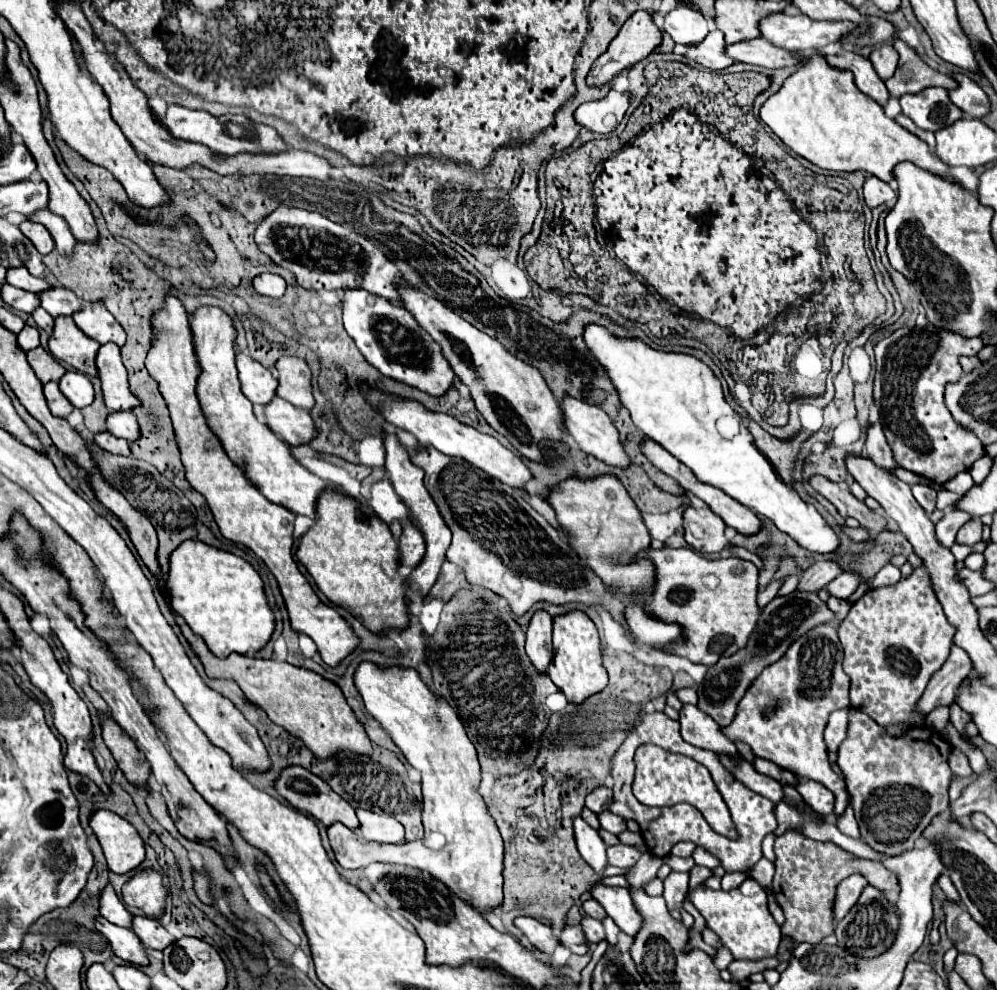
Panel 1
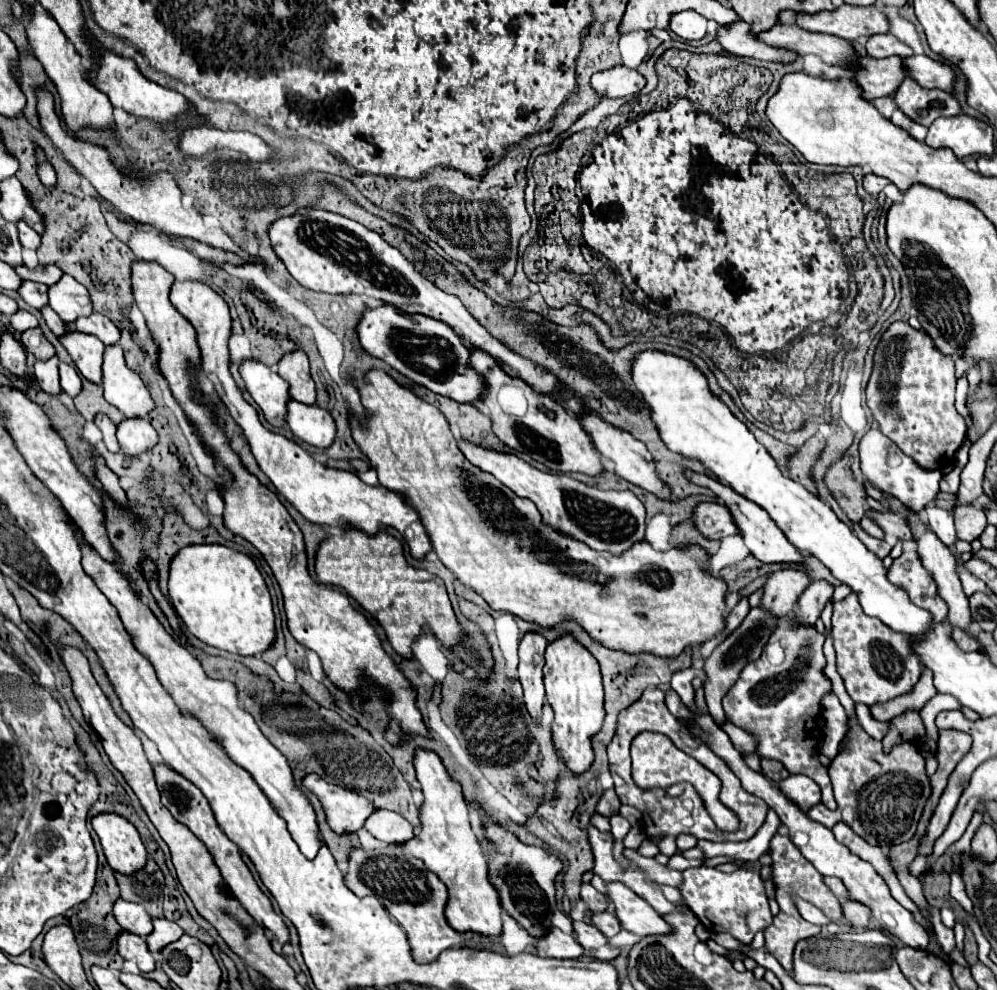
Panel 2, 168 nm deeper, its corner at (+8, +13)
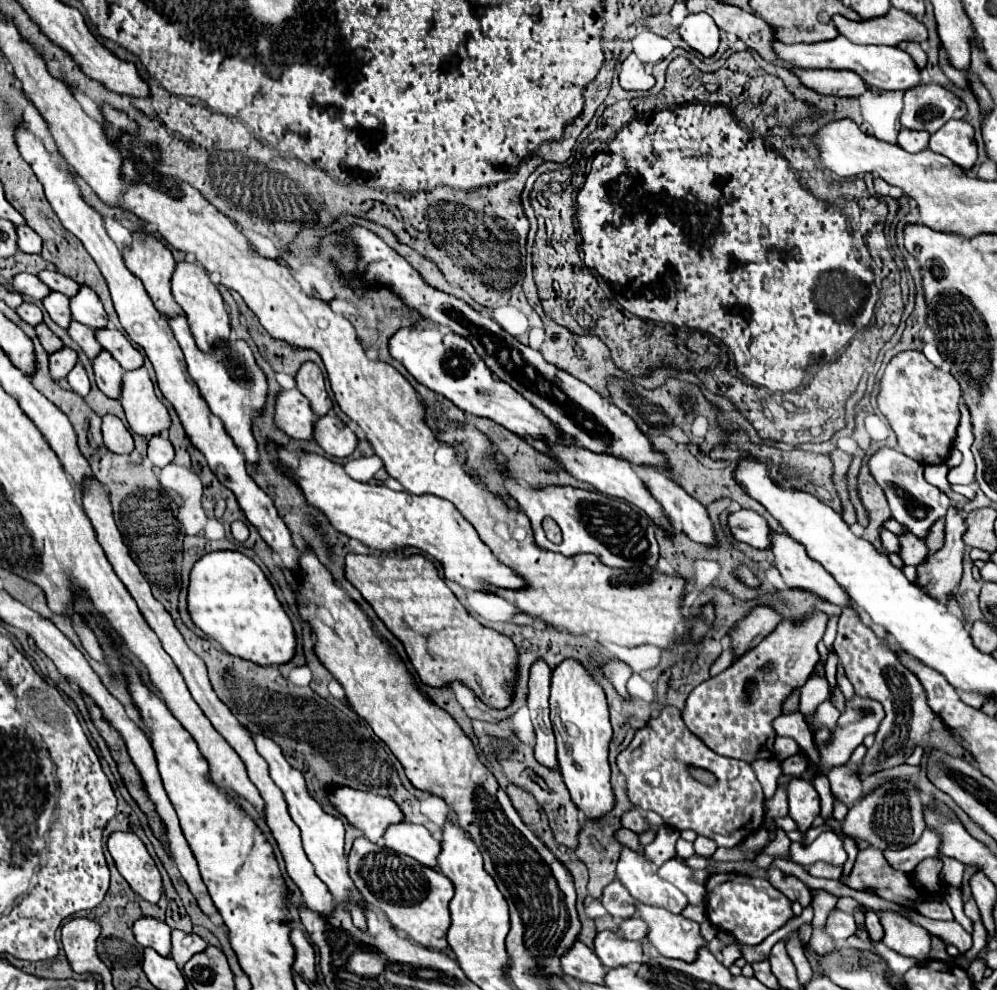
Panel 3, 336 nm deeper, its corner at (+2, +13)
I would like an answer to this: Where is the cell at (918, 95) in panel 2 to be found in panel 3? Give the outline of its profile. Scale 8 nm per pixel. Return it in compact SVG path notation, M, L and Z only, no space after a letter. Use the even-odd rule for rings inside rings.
M937 83L917 85L905 91L905 107L901 113L901 127L923 129L935 133L949 119L963 119L967 115L965 103Z

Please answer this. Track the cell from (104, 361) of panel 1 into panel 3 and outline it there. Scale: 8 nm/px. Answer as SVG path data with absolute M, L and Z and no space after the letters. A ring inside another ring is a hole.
M145 367L125 373L125 385L121 391L121 405L125 409L129 427L141 437L155 437L169 431L171 417L163 401L155 395L153 383Z

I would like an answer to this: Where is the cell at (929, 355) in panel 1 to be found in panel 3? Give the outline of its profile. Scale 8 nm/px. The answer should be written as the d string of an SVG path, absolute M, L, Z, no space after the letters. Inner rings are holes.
M905 351L893 357L887 365L877 405L897 435L897 449L921 465L937 465L949 457L957 435L961 419L957 407L959 397L961 391L953 375L937 371L923 353Z

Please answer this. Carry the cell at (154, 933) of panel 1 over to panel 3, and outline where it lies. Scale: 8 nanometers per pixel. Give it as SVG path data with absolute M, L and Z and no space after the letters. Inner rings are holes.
M173 931L171 941L173 941L175 963L187 963L193 955L197 955L199 951L205 951L209 947L209 943L203 941L199 935L183 933L183 931Z

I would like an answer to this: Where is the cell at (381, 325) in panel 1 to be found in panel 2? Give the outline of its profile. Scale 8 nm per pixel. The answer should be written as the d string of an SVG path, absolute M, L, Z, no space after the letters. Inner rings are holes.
M381 305L361 313L357 333L361 347L369 355L385 361L413 383L419 383L433 393L451 397L459 403L473 403L479 399L483 379L479 379L479 373L471 373L471 369L467 369L467 347L447 323L443 325L443 321L419 313L407 315L393 305Z

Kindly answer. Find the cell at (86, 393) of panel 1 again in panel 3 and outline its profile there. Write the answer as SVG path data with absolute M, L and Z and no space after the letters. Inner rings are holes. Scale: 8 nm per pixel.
M77 363L77 365L71 369L71 373L67 375L67 381L69 381L71 389L73 389L75 393L79 393L81 397L85 397L85 395L89 393L89 379L87 379L87 373L85 373L85 369L83 369L81 363Z

